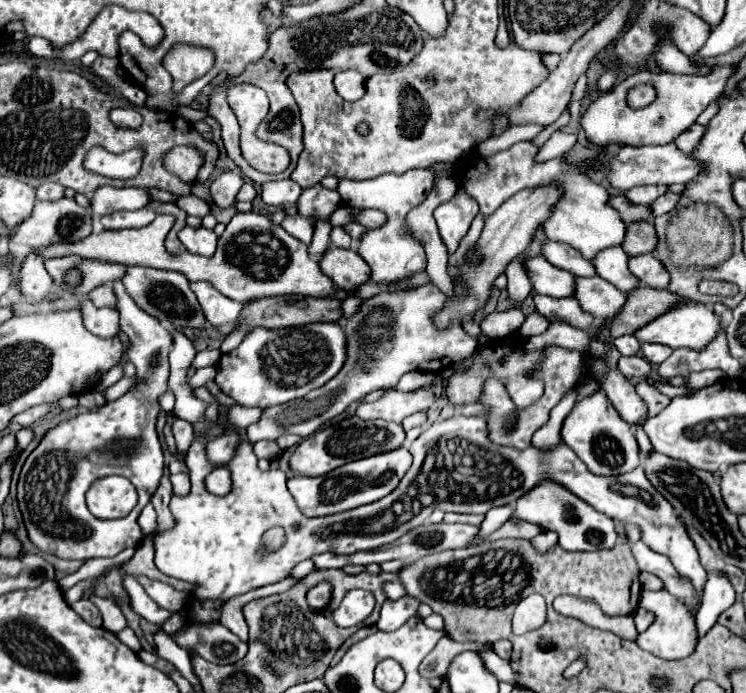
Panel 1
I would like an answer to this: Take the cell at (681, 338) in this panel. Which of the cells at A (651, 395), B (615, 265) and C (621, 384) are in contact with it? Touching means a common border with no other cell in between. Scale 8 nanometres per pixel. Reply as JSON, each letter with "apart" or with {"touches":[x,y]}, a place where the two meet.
{"A":"apart","B":"apart","C":"apart"}

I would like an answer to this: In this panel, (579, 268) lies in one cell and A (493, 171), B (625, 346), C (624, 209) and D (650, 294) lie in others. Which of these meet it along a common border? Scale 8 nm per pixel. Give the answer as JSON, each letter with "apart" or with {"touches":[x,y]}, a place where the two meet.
{"A":{"touches":[570,247]},"B":"apart","C":"apart","D":"apart"}

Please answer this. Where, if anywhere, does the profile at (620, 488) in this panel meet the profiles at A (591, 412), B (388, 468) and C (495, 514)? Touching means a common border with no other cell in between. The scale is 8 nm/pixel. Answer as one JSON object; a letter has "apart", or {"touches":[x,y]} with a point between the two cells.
{"A":{"touches":[591,471]},"B":{"touches":[353,507]},"C":{"touches":[498,506]}}

